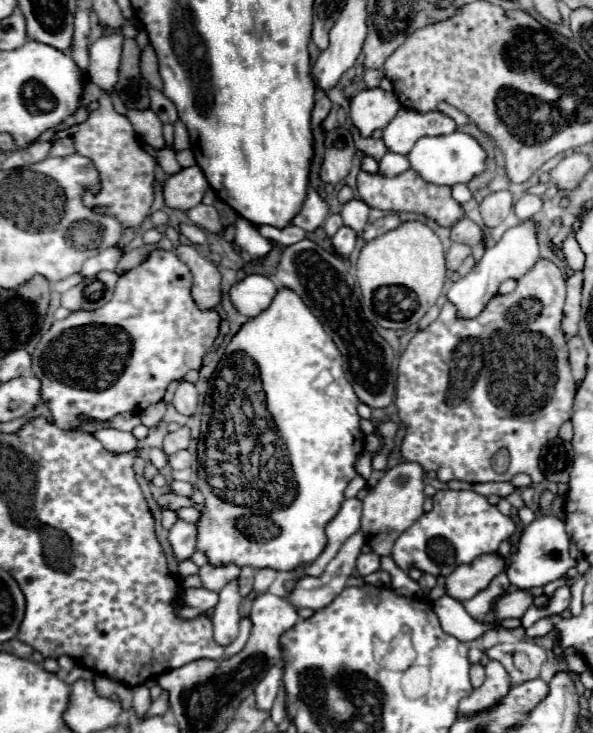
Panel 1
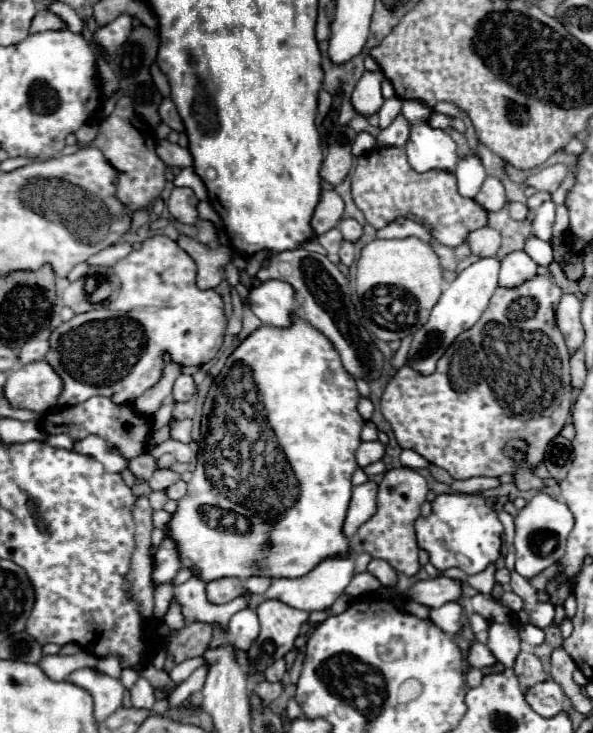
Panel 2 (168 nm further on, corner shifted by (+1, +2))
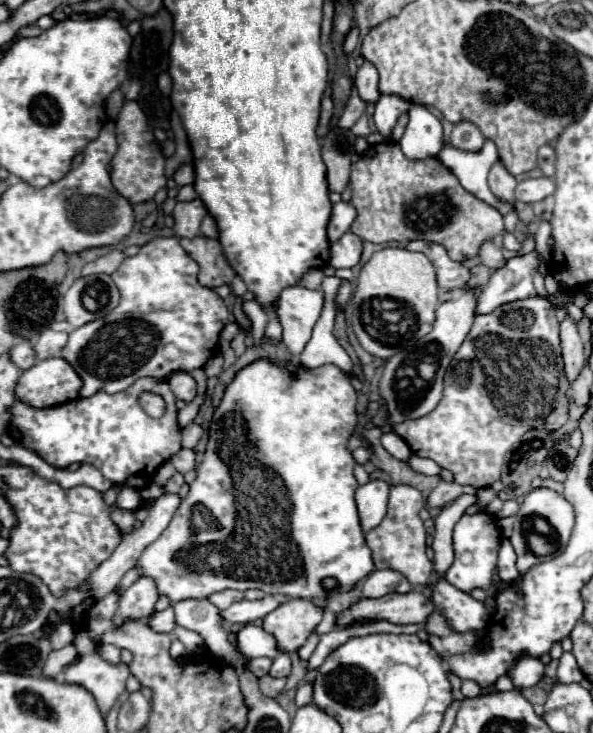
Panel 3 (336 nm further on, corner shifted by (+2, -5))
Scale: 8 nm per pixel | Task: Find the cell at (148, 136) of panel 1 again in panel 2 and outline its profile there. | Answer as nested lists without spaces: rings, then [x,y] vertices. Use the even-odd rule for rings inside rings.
[[[161,139],[157,143],[155,153],[169,167],[189,167],[189,165],[193,165],[193,157],[191,157],[189,149],[183,149],[179,145],[171,145],[167,139]]]

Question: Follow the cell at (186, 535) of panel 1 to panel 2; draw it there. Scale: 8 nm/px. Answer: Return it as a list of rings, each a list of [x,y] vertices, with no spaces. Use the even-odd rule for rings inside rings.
[[[165,529],[165,537],[153,557],[153,577],[155,577],[155,585],[171,581],[177,571],[181,569],[181,555],[179,555],[179,545],[177,541],[169,535],[169,531]]]

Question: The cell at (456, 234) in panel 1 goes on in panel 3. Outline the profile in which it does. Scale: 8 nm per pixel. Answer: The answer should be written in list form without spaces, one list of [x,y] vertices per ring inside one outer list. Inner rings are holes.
[[[486,242],[480,248],[480,260],[484,266],[488,266],[492,270],[498,270],[506,264],[506,258],[502,256],[502,248],[498,248],[494,242]]]

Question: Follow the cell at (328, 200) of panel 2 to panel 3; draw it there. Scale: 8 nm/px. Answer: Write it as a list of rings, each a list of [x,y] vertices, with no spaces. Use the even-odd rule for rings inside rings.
[[[350,202],[334,204],[332,218],[330,218],[330,224],[328,224],[328,238],[330,238],[330,242],[340,240],[342,234],[346,234],[350,230],[354,218],[356,218],[356,210],[354,210],[354,206]]]

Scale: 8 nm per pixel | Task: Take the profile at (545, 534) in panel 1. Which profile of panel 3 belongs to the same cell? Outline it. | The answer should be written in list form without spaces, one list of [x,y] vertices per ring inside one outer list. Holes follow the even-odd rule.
[[[544,486],[534,488],[530,494],[526,494],[514,518],[514,534],[510,536],[510,542],[518,554],[518,570],[526,572],[530,566],[554,558],[560,548],[566,548],[572,526],[574,526],[574,508],[562,494]]]

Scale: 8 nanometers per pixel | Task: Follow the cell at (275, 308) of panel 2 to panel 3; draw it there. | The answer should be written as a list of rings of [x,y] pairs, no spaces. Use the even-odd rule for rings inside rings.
[[[290,286],[282,290],[274,314],[278,316],[284,328],[284,344],[290,350],[290,354],[300,356],[308,340],[312,338],[312,328],[318,322],[322,308],[322,290],[308,290],[302,286]]]

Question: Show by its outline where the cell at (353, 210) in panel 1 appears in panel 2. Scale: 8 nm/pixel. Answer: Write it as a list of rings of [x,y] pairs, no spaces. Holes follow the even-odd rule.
[[[343,219],[341,223],[339,223],[339,229],[341,229],[341,233],[343,233],[343,239],[347,239],[347,241],[357,241],[359,237],[361,237],[361,233],[363,233],[363,227],[355,221],[355,219]]]

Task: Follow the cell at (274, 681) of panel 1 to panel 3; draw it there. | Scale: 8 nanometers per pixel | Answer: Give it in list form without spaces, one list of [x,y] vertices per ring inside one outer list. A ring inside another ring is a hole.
[[[282,652],[282,654],[274,660],[274,664],[272,664],[272,668],[270,668],[270,674],[276,676],[276,678],[286,678],[286,676],[290,674],[290,670],[292,670],[290,654],[288,654],[288,652]]]

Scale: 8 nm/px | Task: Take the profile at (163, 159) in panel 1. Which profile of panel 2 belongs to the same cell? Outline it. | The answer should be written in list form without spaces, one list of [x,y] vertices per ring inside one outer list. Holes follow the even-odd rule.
[[[193,167],[181,169],[179,175],[173,179],[173,183],[175,183],[177,187],[191,187],[191,189],[195,191],[195,195],[197,195],[199,201],[205,201],[205,199],[207,199],[207,187],[203,185],[201,177],[193,171]]]

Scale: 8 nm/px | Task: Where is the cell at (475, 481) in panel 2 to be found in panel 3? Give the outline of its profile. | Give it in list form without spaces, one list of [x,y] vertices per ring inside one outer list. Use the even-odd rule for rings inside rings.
[[[440,482],[428,496],[426,504],[428,508],[442,508],[446,504],[450,504],[452,500],[456,500],[462,492],[476,492],[472,486],[460,486],[456,482]]]

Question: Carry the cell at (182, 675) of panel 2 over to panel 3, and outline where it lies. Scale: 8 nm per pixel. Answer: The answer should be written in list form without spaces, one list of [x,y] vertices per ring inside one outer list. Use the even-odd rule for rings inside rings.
[[[254,658],[254,660],[248,662],[248,668],[250,668],[258,678],[266,676],[266,674],[270,672],[270,666],[272,666],[272,660],[270,660],[270,658]]]

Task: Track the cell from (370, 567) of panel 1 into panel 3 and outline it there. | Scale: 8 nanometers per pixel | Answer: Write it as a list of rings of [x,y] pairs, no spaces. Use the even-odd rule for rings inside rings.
[[[374,570],[362,584],[362,594],[366,598],[380,598],[392,592],[406,594],[412,590],[412,584],[394,570]]]

